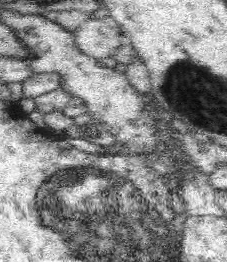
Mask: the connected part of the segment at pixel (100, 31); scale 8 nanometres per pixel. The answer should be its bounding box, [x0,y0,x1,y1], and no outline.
[72,18,123,60]

